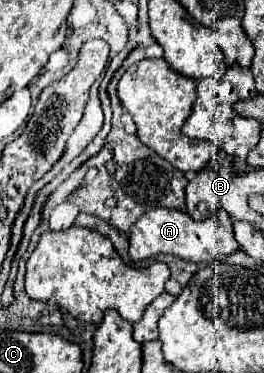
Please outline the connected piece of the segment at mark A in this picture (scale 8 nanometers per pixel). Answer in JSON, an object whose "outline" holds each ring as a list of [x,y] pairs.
{"outline":[[[151,209],[147,211],[147,215],[143,215],[129,233],[129,257],[131,261],[147,261],[153,259],[161,253],[171,253],[173,257],[179,259],[187,259],[193,263],[201,263],[201,261],[211,261],[217,257],[225,257],[231,255],[233,251],[237,251],[237,241],[233,237],[233,223],[231,217],[227,215],[227,211],[219,209],[213,211],[207,219],[203,221],[195,221],[191,219],[185,211],[175,211],[175,209]]]}

